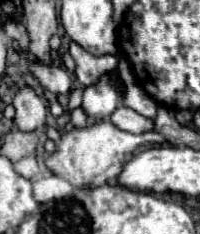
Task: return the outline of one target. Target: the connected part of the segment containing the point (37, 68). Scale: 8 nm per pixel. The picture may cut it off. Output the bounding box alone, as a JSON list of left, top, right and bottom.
[31,61,73,95]

